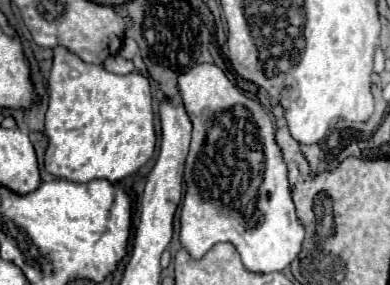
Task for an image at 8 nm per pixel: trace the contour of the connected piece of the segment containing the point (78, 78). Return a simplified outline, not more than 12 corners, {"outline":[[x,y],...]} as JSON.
{"outline":[[55,47],[45,171],[117,183],[155,151],[149,79]]}

